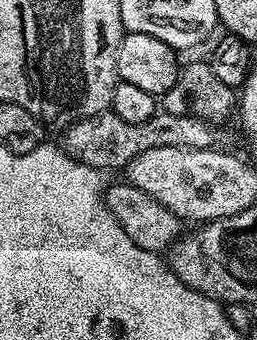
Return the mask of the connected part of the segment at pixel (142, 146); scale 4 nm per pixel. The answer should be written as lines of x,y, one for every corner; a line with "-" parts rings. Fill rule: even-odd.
159,111
147,123
123,123
113,112
100,113
97,117
88,117
76,121
64,130
63,148
76,161
87,163
102,171
109,169
124,170
143,151
153,147
191,147
192,149
211,149
218,144
221,133
216,124
204,121
202,117
190,117
189,114
175,115

